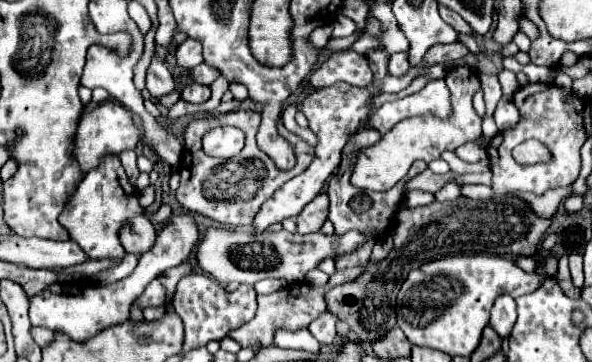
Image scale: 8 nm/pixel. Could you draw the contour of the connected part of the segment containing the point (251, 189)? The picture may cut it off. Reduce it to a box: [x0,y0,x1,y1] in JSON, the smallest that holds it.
[176,110,314,226]

